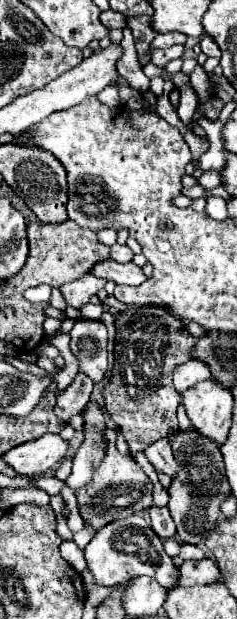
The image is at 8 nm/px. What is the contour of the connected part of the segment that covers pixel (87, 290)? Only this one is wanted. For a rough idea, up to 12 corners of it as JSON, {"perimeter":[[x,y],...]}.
{"perimeter":[[86,274],[60,290],[66,304],[80,308],[104,286],[104,278]]}

